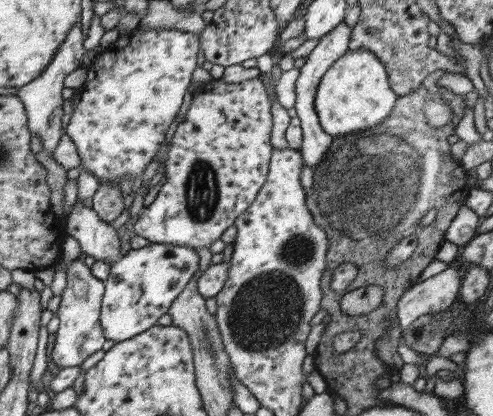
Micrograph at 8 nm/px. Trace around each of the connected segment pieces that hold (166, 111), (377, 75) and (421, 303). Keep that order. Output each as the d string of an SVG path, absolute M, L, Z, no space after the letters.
M135 28L130 32L125 32L124 35L120 35L114 44L104 49L104 52L87 68L88 76L86 76L86 80L81 88L80 102L73 108L70 123L66 126L66 130L64 131L76 145L81 160L79 168L91 172L99 183L111 182L111 184L119 185L125 176L129 176L130 180L137 180L136 178L146 170L146 166L154 160L156 153L160 150L161 144L165 142L166 132L170 130L172 122L174 122L178 112L180 112L182 100L184 100L186 90L188 90L188 87L191 85L190 81L192 80L194 69L196 69L198 50L199 35L194 32L183 31L176 28L146 29L145 31Z
M348 49L328 67L318 83L315 109L321 127L330 136L359 133L385 119L399 96L392 90L383 62L372 51Z
M450 266L447 267L440 274L432 276L420 282L419 284L414 284L412 288L406 290L402 294L400 302L398 302L398 322L402 329L402 335L405 331L405 328L414 320L417 320L418 317L429 314L440 312L440 310L448 310L452 304L456 301L456 297L459 294L460 290L460 274L456 267Z

